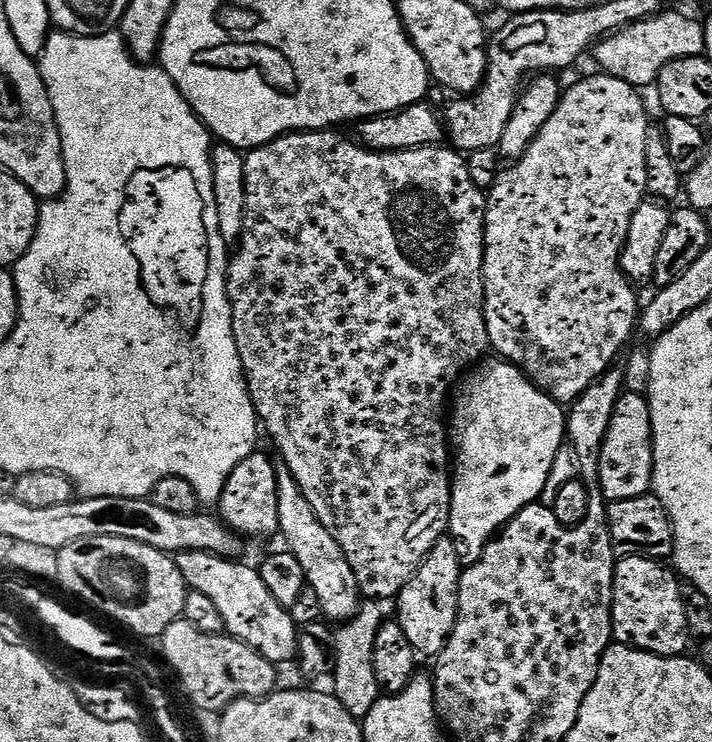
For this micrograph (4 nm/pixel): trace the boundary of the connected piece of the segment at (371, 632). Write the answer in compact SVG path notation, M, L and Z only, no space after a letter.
M376 602L361 603L360 611L351 620L343 621L334 632L334 672L336 668L336 689L334 695L351 716L363 718L370 714L374 702L382 693L378 678L374 678L374 638L378 638L380 625L385 613L380 613L381 605Z

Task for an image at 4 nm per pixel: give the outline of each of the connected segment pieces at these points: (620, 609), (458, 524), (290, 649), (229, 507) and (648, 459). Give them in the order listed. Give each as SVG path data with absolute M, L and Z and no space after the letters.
M641 556L617 559L612 587L612 638L615 643L655 656L683 656L689 651L690 637L680 593L681 581L666 565Z
M488 358L475 365L455 385L454 399L450 404L450 456L454 461L454 471L451 473L452 513L448 522L461 565L476 564L488 541L508 521L521 515L527 504L535 505L539 501L550 478L554 458L565 444L565 409L537 388L517 365L503 358Z
M177 552L174 559L189 589L206 594L214 601L214 606L218 606L227 635L258 649L277 666L297 655L298 625L292 620L291 611L285 610L278 598L266 590L266 582L262 582L255 567L247 568L244 564L236 564L240 562L235 559L211 556L208 552Z
M263 450L249 454L230 474L220 495L218 505L219 519L234 532L250 536L276 536L280 530L278 522L278 478L277 465Z
M625 391L618 398L614 406L614 414L610 418L610 430L606 430L606 438L602 442L600 451L600 474L598 477L598 492L605 501L625 500L649 495L652 486L652 467L654 454L652 453L652 419L647 395Z

